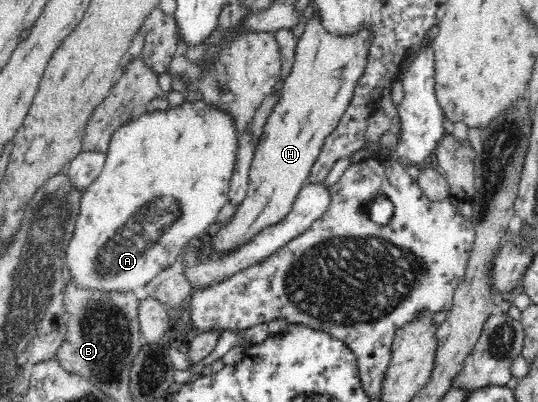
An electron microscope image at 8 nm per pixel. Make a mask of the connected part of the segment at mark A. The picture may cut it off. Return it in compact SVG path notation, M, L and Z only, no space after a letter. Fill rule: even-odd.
M202 100L193 103L185 101L177 109L169 108L168 111L145 114L139 117L138 120L127 123L127 125L117 129L111 136L108 150L105 153L105 163L101 167L99 175L81 191L81 197L79 197L79 211L75 215L73 233L71 233L71 239L65 245L65 269L69 271L71 285L77 287L77 290L99 292L103 296L126 293L139 294L142 293L143 287L149 284L164 269L179 265L187 245L205 236L216 223L219 211L229 200L228 191L231 173L233 173L235 149L237 149L236 138L235 128L233 128L229 117L203 104Z

